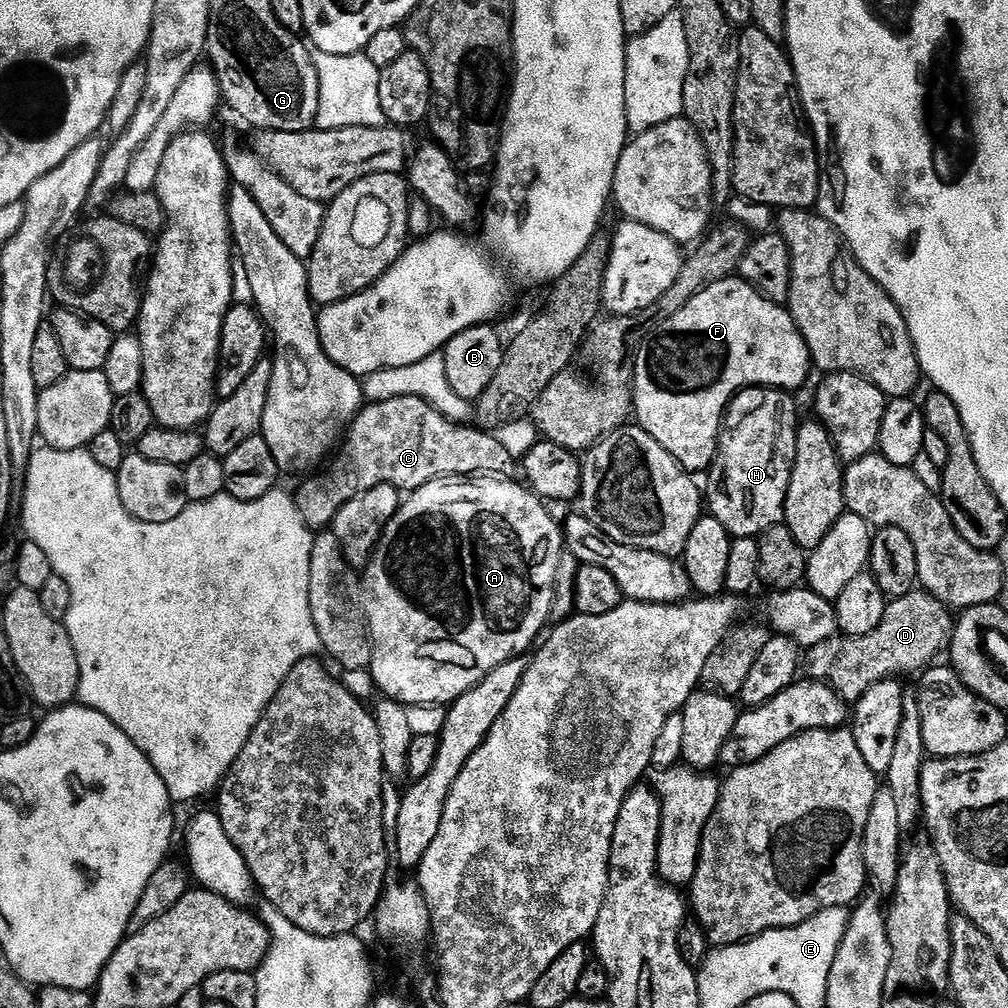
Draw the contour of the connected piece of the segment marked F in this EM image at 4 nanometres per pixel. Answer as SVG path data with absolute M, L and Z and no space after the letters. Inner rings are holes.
M719 280L702 290L678 314L657 324L635 349L634 416L689 474L707 473L720 445L720 426L733 396L745 388L782 388L797 390L808 380L808 364L813 358L789 309L770 302L745 280Z

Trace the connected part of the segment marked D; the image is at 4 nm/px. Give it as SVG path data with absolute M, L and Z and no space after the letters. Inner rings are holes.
M913 590L905 596L889 599L886 614L882 614L882 622L876 630L861 636L837 634L811 648L811 679L828 685L845 704L855 705L878 681L903 677L903 672L919 673L927 669L935 661L932 659L947 649L953 623L954 616L948 605L927 590Z

